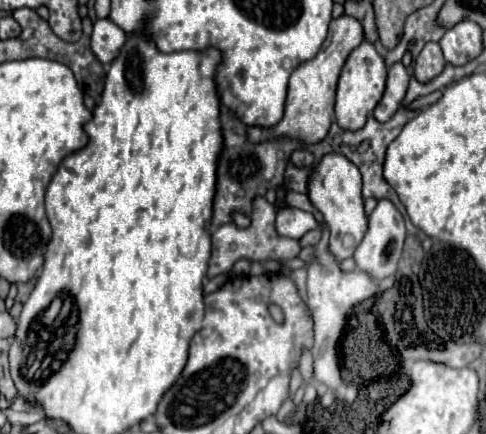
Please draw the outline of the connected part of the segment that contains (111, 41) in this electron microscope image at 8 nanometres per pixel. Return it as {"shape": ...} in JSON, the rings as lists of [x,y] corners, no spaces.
{"shape":[[[104,18],[94,22],[92,52],[104,66],[112,64],[114,56],[118,56],[118,52],[122,50],[122,44],[126,44],[126,32],[118,28],[112,20]]]}

